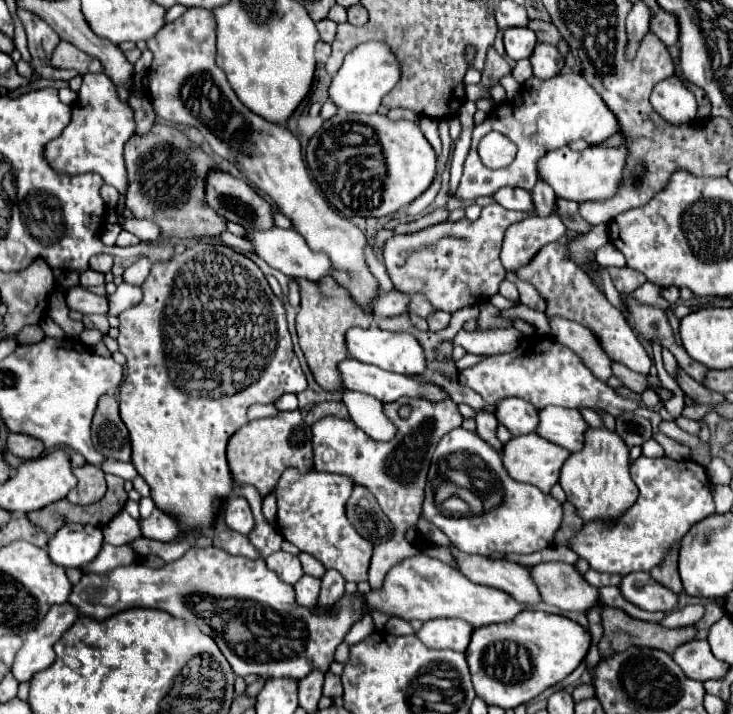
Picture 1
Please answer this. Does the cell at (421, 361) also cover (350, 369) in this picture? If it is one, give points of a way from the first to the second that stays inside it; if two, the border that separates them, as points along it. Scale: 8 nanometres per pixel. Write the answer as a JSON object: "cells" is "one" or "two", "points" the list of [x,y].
{"cells":"two","points":[[350,357],[359,360],[359,362],[379,367],[381,370],[388,370],[389,372],[396,372],[397,374],[411,377]]}

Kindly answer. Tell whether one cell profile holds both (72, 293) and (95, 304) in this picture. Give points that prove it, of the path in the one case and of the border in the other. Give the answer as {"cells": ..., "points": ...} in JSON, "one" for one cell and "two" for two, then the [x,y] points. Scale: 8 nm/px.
{"cells":"one","points":[[84,293]]}

